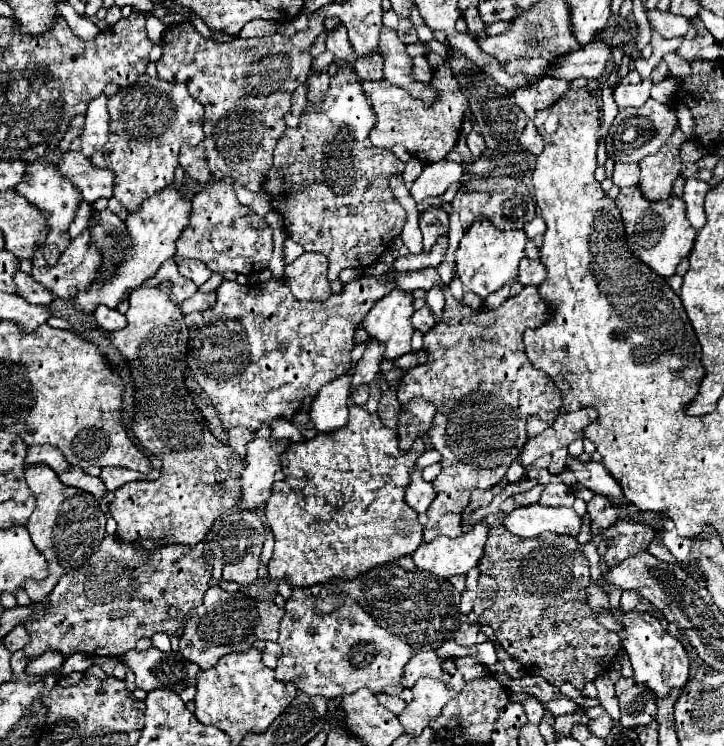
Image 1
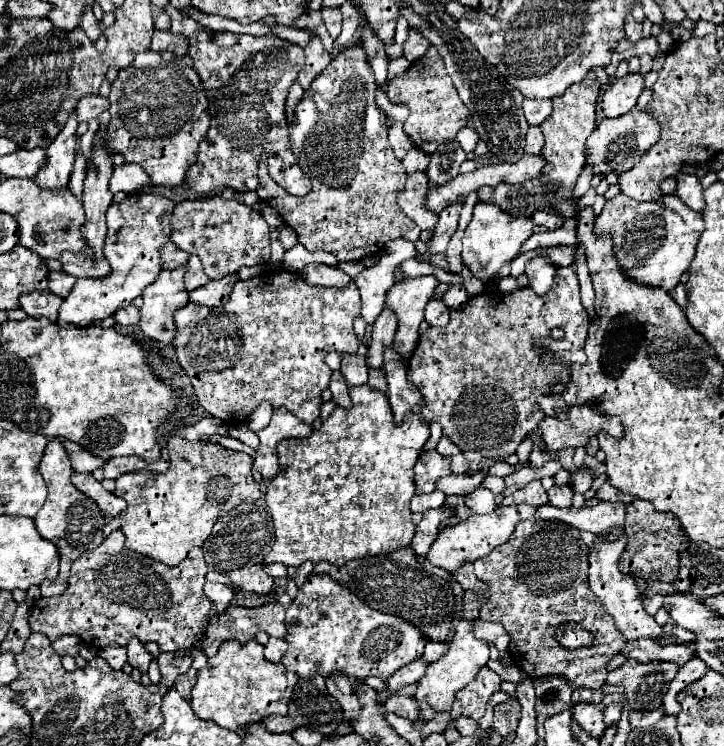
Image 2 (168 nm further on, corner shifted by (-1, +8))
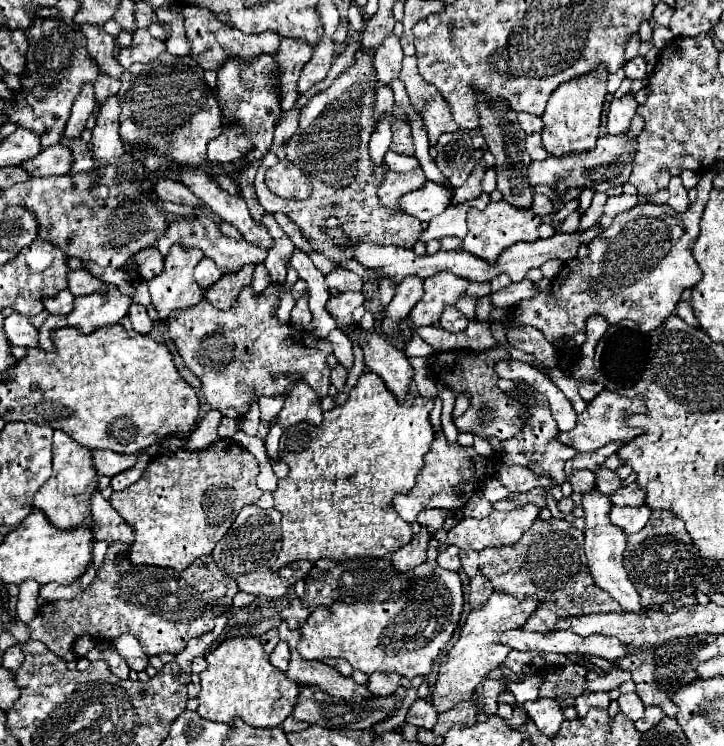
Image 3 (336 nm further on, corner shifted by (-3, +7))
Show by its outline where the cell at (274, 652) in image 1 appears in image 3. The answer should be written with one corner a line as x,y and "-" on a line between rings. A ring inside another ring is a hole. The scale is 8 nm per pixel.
279,642
277,646
275,646
275,650
271,652
271,664
275,666
275,668
279,668
279,670
287,670
287,664
289,664
289,646
285,644
285,642

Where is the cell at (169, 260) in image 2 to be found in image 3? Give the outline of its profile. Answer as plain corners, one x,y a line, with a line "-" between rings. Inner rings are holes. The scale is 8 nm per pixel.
143,248
135,254
133,262
137,264
137,268
141,268
141,276
145,276
145,280
157,276
163,272
163,256
157,248

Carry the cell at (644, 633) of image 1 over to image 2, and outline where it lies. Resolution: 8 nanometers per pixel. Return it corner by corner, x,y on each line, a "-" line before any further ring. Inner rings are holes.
605,531
599,533
599,541
595,541
593,547
589,549
589,587
599,597
599,601
607,609
607,613
615,619
617,629
625,635
625,639
629,643
635,643
639,637
659,641
661,627
643,609
643,599
641,599
641,591
639,591
637,583
633,581
633,577
629,573
623,573
619,569
619,559
621,559
621,553
623,553
623,549
627,545
627,535
621,533
613,541
607,539
609,535
611,533
605,533

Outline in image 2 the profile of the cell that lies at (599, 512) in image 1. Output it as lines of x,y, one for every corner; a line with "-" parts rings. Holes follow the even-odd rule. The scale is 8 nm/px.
605,481
605,483
601,485
601,489
597,491
597,499
599,499
599,501
621,501
621,503
633,503
633,501
635,501
633,495
621,493
621,491
615,489
609,481

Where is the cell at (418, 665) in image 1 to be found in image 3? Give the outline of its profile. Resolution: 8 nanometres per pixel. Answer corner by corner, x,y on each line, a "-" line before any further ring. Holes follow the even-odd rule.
397,672
377,674
377,676
369,678
369,690
375,696
391,696
391,694
395,694
399,690
399,684
401,684
401,676

